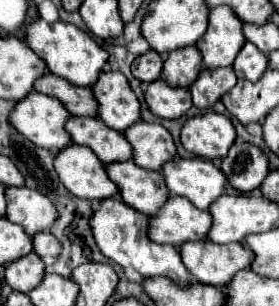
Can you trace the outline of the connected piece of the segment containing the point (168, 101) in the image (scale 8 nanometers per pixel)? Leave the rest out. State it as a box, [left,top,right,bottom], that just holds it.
[145,79,193,119]

